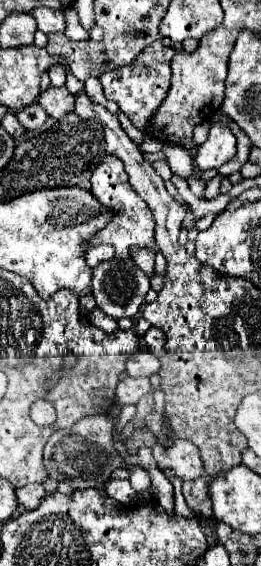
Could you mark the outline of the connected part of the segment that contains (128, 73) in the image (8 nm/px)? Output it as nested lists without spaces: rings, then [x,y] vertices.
[[[158,42],[150,44],[148,48],[144,48],[140,52],[140,56],[122,68],[116,68],[112,72],[106,72],[100,76],[100,84],[104,88],[104,96],[108,100],[114,100],[120,110],[130,118],[130,122],[144,132],[144,128],[148,128],[148,120],[152,120],[152,116],[156,114],[156,108],[160,108],[160,104],[164,102],[164,96],[168,94],[170,88],[170,62],[168,58],[174,56],[174,48],[166,48]]]

